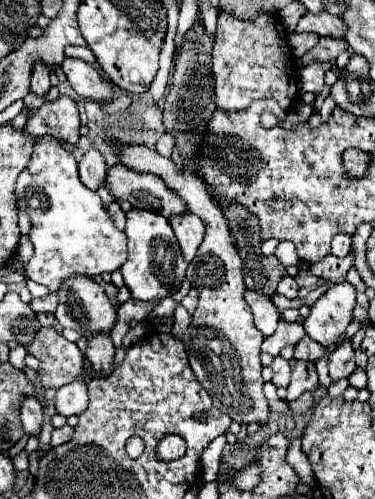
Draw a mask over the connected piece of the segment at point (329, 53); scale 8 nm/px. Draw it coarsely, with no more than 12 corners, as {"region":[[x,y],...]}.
{"region":[[320,38],[302,64],[310,60],[334,62],[348,44],[336,38]]}

